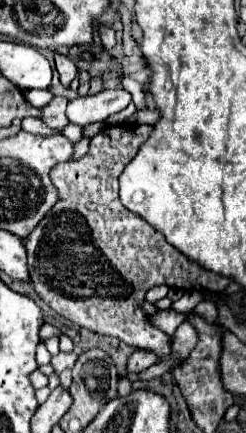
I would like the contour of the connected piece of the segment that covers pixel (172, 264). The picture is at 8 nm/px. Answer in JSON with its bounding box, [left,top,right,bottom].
[24,124,230,360]

